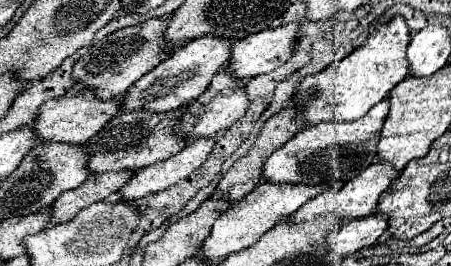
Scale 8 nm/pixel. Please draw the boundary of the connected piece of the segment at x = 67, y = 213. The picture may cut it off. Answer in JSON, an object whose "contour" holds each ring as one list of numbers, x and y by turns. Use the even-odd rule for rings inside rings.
{"contour":[[106,172,102,176,90,176,78,188,62,192,60,198,50,206,50,224,70,222,78,210,88,208,94,202,108,200,134,172]]}

